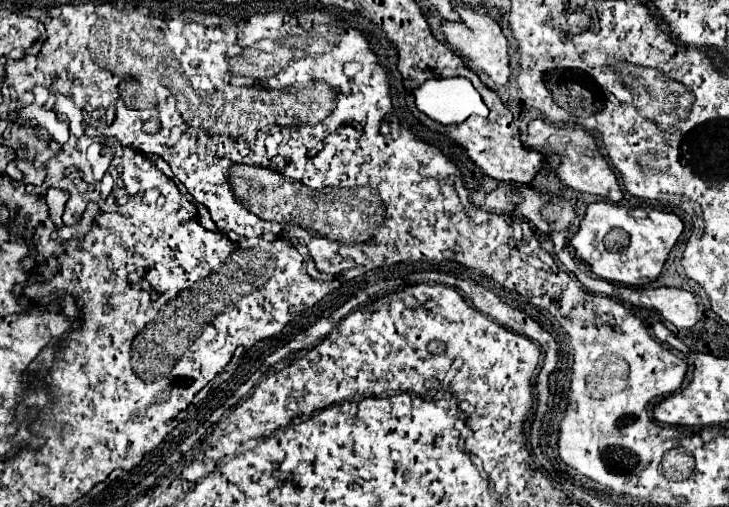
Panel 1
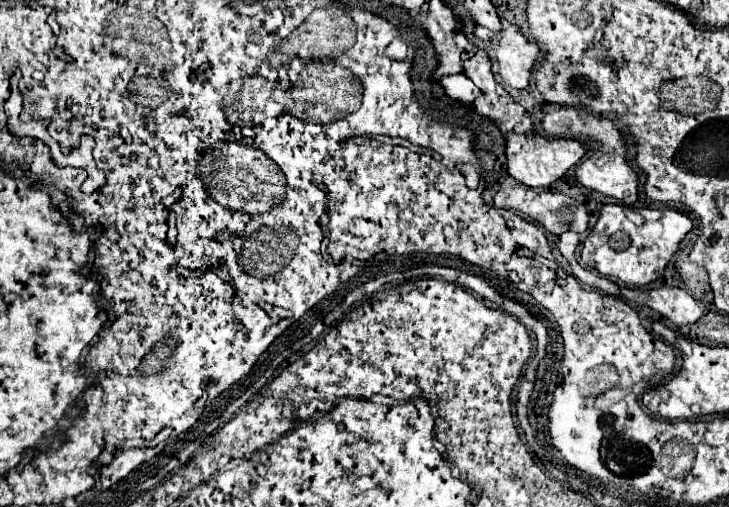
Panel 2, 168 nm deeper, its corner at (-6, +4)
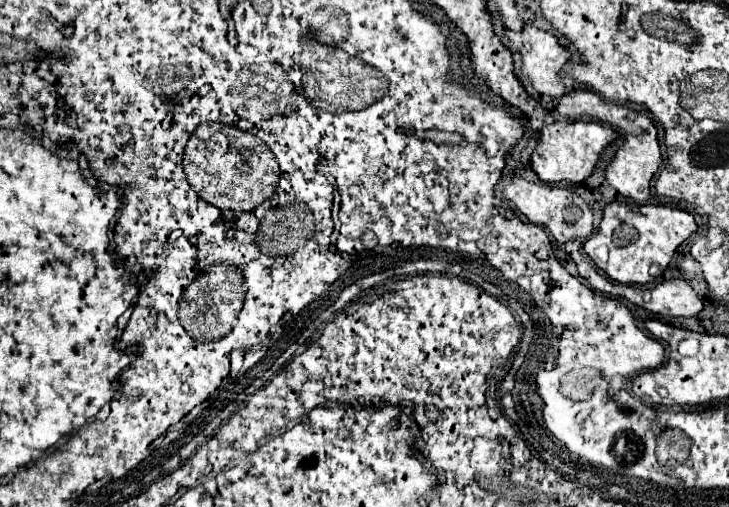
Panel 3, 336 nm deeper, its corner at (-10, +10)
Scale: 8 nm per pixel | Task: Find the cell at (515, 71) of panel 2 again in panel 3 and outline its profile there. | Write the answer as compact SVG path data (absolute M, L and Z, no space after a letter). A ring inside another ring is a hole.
M523 26L521 30L523 46L519 48L523 74L529 78L531 86L539 94L551 98L561 98L565 86L559 82L557 74L569 60L569 50L559 48L559 42L553 34L543 32L535 26Z

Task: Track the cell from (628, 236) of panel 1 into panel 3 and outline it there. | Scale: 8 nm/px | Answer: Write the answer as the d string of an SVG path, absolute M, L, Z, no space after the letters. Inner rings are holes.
M615 200L603 210L603 220L595 236L585 240L587 256L601 268L609 278L621 284L649 284L653 282L671 262L673 252L685 242L697 224L693 214L654 204L631 206Z

